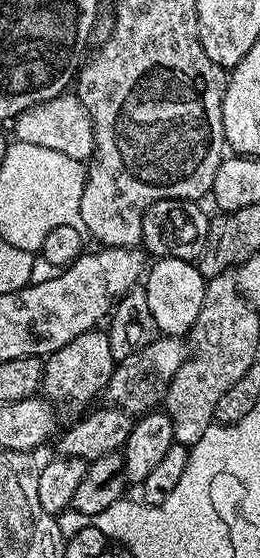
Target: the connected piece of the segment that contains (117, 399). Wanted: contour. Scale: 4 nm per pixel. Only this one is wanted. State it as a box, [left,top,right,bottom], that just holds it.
[106,335,186,415]

